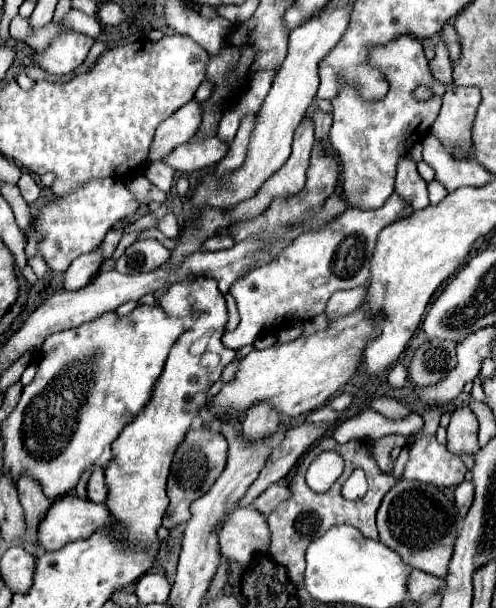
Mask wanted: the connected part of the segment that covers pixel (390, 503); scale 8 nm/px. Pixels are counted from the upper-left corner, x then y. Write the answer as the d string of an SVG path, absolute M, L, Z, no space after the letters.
M399 480L383 498L381 508L377 512L377 528L379 528L379 536L381 542L393 550L397 550L397 554L411 566L423 572L429 572L433 576L445 578L447 570L449 570L449 562L453 556L453 546L455 540L459 536L459 516L455 520L455 504L453 500L447 496L445 490L433 486L433 484L423 484L417 480Z

